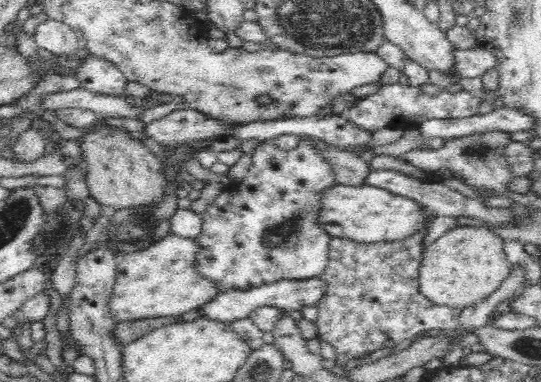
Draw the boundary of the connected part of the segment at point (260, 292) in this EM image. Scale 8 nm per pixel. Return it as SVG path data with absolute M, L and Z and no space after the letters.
M318 277L307 281L285 280L268 283L247 290L229 289L215 300L197 309L201 319L229 324L230 322L250 318L253 311L263 307L273 307L281 311L302 311L304 307L317 305L324 293L324 283Z

